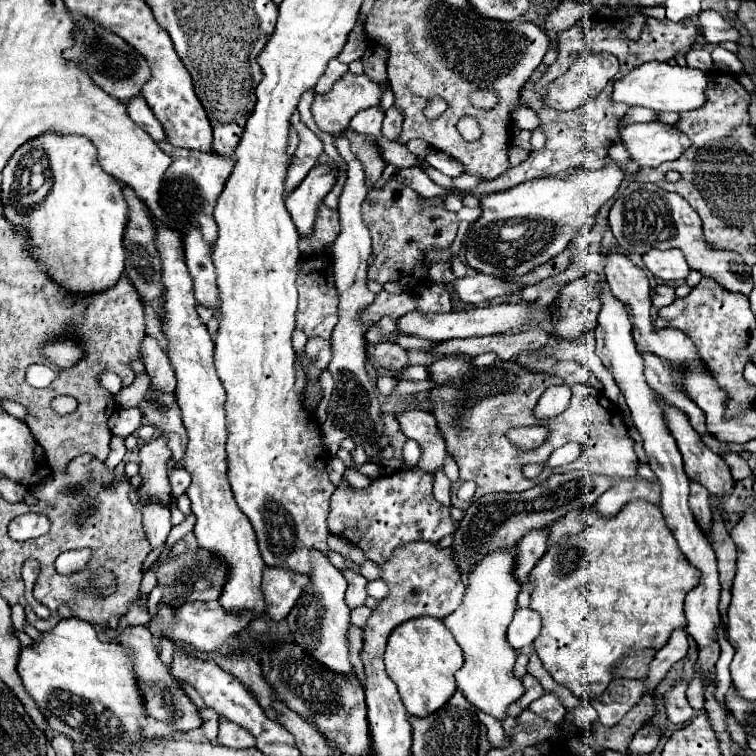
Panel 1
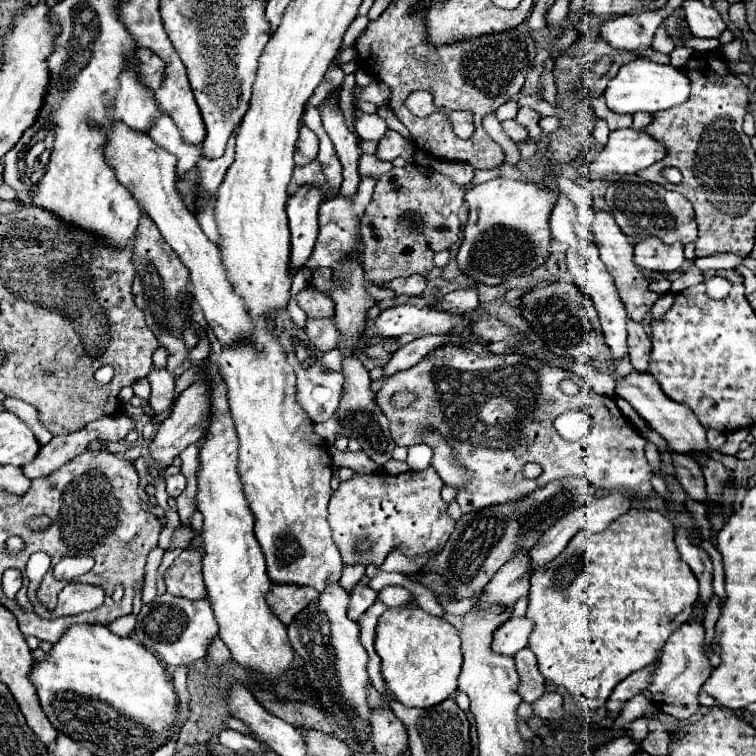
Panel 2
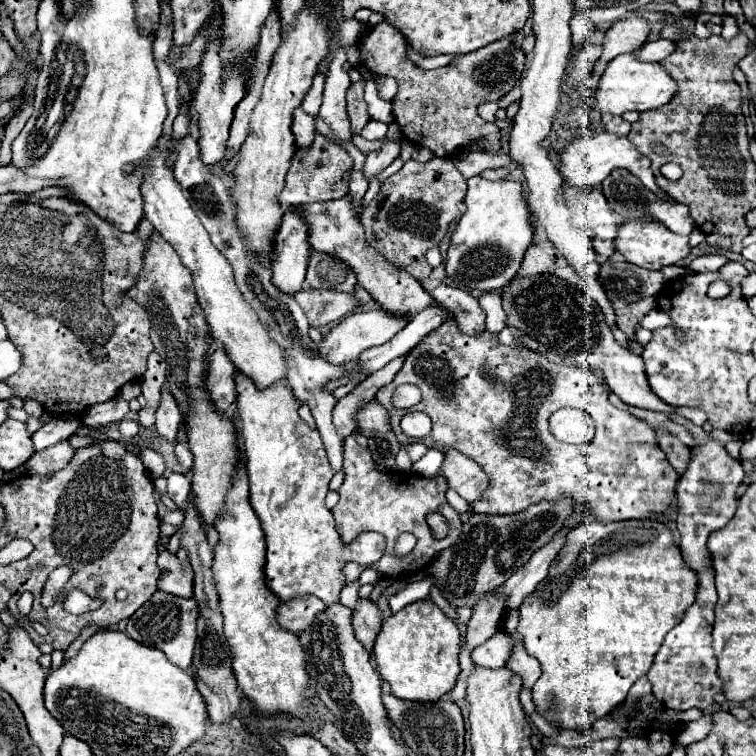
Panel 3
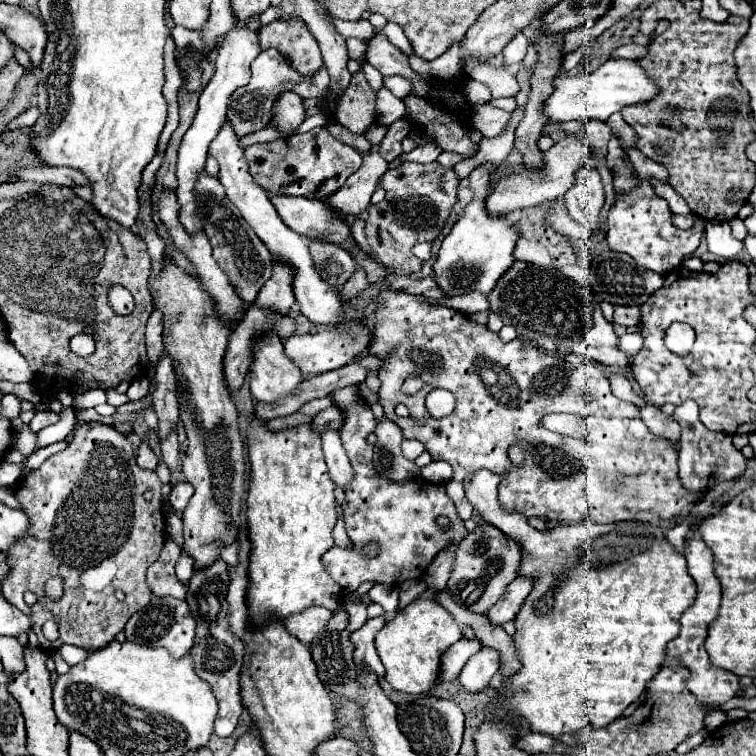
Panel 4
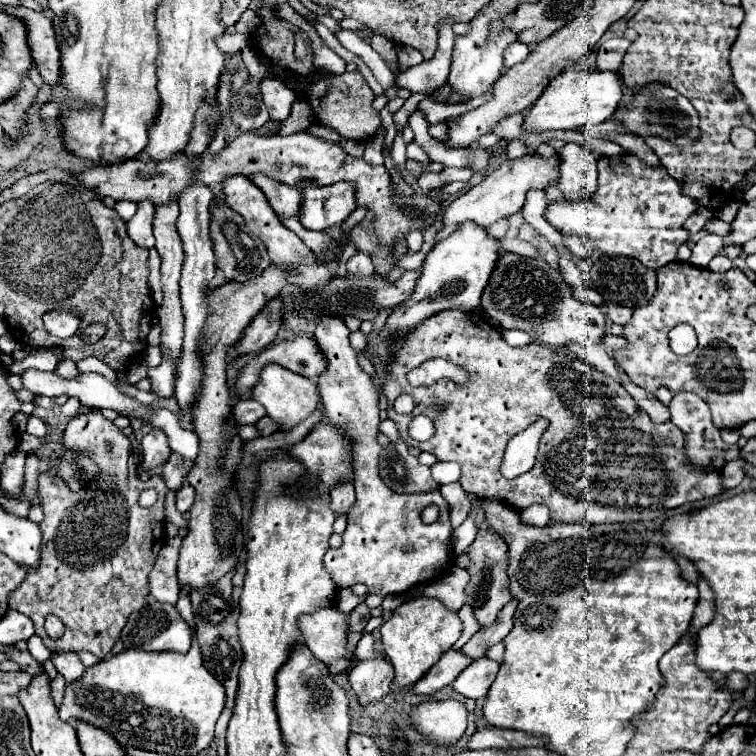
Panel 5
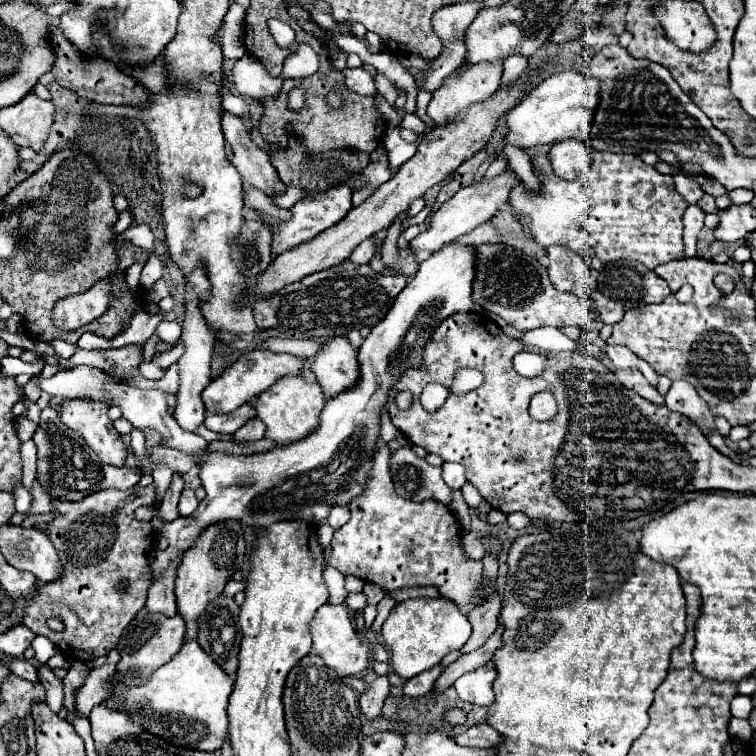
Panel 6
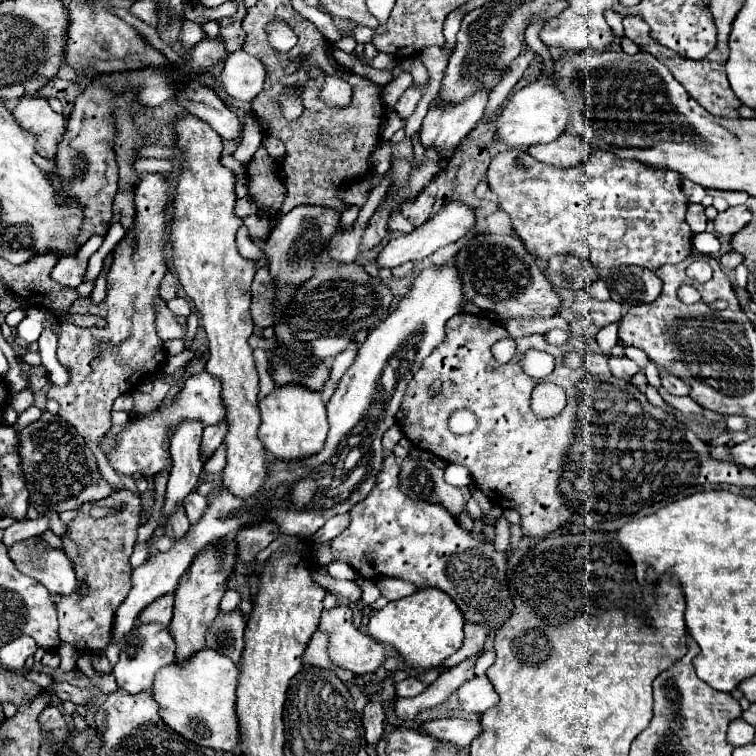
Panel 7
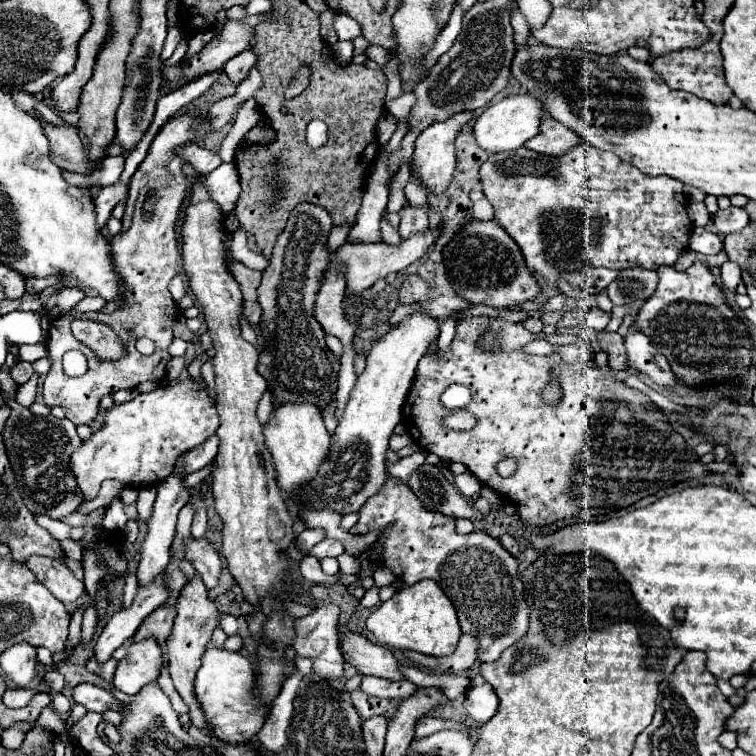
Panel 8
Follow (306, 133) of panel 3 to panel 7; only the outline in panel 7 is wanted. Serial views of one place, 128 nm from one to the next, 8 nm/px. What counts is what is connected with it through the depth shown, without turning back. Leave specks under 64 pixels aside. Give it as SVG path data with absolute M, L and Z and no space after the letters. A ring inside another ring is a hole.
M236 50L226 54L224 70L222 70L222 84L230 98L252 102L262 92L264 86L264 64L250 56L244 50Z

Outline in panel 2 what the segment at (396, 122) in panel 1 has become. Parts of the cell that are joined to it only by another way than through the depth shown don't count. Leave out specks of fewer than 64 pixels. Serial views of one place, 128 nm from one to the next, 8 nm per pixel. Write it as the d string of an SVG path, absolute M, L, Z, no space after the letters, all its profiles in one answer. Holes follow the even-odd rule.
M388 130L382 136L382 140L378 142L376 156L380 160L394 160L394 158L402 156L406 162L414 162L414 146L408 140L404 140L398 132Z

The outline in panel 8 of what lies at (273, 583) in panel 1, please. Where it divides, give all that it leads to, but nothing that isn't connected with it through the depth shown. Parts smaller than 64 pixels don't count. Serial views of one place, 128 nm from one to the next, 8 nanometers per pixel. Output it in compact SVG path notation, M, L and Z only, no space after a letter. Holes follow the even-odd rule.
M344 632L340 638L340 650L344 660L350 662L358 674L378 676L388 680L402 680L404 676L398 670L398 660L388 646L372 644L366 636L356 632Z

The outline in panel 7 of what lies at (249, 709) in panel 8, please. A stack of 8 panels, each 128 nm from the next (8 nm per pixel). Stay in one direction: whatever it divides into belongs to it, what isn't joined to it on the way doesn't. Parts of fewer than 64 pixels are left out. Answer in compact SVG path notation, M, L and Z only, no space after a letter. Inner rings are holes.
M200 650L188 664L164 666L156 674L152 696L160 704L160 718L174 732L180 732L186 740L206 746L212 750L232 752L240 744L238 720L236 720L236 684L238 684L238 666L226 656L214 650Z

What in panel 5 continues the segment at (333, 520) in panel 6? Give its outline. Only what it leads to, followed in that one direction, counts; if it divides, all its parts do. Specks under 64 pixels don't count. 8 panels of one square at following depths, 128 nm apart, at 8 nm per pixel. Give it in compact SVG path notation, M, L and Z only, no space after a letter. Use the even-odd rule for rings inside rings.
M340 482L330 490L332 496L332 508L336 514L346 514L354 502L354 484L350 482Z

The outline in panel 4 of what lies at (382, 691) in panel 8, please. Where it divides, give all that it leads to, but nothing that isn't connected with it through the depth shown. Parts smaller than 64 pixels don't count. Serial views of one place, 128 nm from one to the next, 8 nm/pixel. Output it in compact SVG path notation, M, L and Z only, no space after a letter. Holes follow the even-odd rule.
M460 638L456 644L452 644L442 654L442 670L440 680L452 680L456 674L460 674L462 666L468 662L472 654L476 654L482 648L482 642L478 638Z

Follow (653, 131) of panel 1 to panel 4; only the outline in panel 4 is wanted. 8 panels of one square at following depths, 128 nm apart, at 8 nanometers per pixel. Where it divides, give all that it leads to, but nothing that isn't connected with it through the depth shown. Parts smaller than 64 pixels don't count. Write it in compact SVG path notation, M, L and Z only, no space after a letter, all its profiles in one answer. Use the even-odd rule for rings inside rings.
M566 136L558 144L554 144L548 152L544 152L544 166L540 172L530 172L522 168L516 174L504 176L494 184L492 194L486 198L486 210L490 214L510 214L514 210L522 210L528 206L536 206L546 200L556 200L562 198L568 188L574 184L574 174L580 168L598 168L598 162L594 158L596 150L590 146L590 142L582 136ZM652 180L652 188L654 188L654 192L656 192L658 196L664 196L664 200L668 200L668 204L670 204L670 208L672 208L674 214L682 214L682 216L692 216L692 218L696 218L696 216L690 212L690 208L688 208L688 204L684 202L684 198L682 198L670 184L660 184L658 180Z

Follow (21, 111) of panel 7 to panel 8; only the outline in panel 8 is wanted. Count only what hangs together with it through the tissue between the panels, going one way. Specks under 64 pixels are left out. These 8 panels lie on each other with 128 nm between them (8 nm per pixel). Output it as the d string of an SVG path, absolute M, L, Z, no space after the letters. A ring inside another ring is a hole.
M32 110L32 114L40 120L44 134L50 140L52 162L64 170L70 170L70 172L90 174L90 164L88 164L84 146L78 138L78 128L70 126L70 124L54 126L54 124L46 122L44 118L40 118L40 114L36 110Z

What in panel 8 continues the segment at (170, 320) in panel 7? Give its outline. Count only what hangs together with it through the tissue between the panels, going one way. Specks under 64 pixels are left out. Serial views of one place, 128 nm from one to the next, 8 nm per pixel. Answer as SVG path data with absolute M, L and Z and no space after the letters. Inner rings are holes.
M179 316L173 326L173 334L176 338L182 338L182 340L186 340L186 342L198 342L198 338L196 338L196 334L194 332L190 332L185 323L186 319L183 316Z

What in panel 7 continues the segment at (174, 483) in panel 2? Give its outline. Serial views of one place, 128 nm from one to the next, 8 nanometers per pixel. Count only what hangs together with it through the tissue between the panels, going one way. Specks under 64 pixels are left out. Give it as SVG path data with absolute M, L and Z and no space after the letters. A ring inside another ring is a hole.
M198 492L188 494L188 500L184 502L184 510L186 510L186 516L188 516L190 524L196 524L196 520L200 520L206 506L208 506L208 502L202 494L198 494Z

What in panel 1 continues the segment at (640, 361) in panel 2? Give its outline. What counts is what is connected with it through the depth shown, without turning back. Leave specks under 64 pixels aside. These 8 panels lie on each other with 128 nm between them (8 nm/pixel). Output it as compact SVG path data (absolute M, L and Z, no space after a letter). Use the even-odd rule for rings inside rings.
M642 354L642 358L644 358L644 366L646 366L646 368L644 368L644 374L646 374L646 380L648 380L648 386L650 386L668 406L674 406L674 408L682 410L688 418L692 418L694 430L700 432L700 434L704 434L704 432L702 432L702 426L704 426L702 418L704 418L704 414L700 412L700 408L698 408L696 404L690 402L690 398L684 396L684 392L678 390L678 386L676 386L674 380L672 380L670 368L668 368L664 362L660 362L660 358L656 358L656 356L652 356L652 354L648 354L648 356Z

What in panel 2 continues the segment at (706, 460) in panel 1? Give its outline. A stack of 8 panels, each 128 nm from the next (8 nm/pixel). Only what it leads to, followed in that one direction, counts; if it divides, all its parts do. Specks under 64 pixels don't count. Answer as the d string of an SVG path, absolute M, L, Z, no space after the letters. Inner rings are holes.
M640 372L628 374L628 378L616 382L616 394L620 398L624 398L626 402L630 402L632 408L640 414L640 418L644 418L644 422L654 432L658 432L668 442L670 450L674 450L676 454L684 454L684 456L708 454L710 446L706 442L704 426L698 422L698 418L694 416L694 412L686 404L678 404L678 402L668 400L668 396L664 396L660 384L656 384L656 378L652 374L640 374Z

